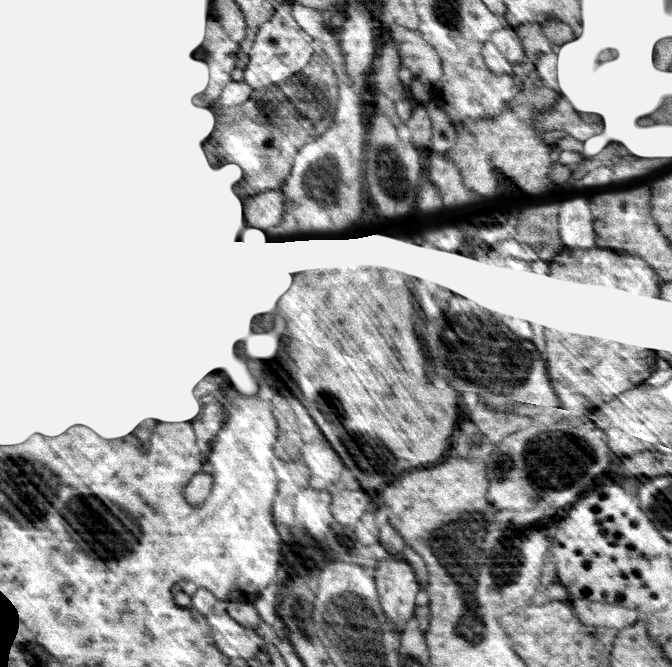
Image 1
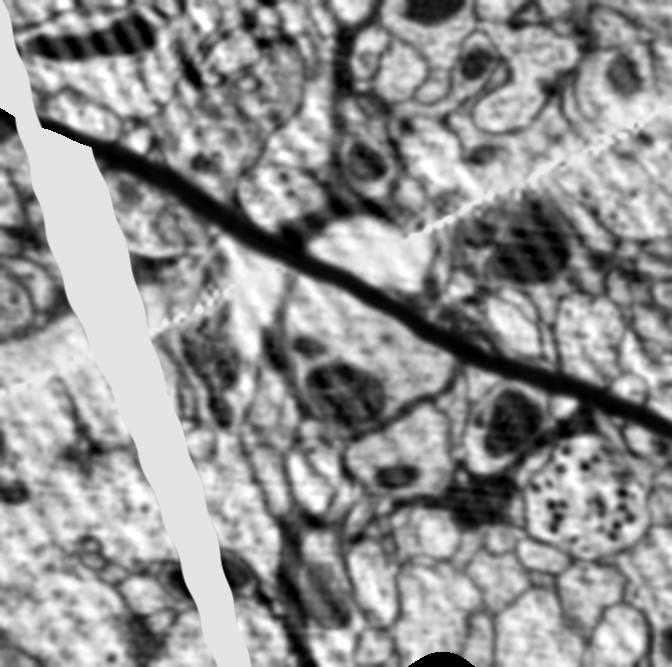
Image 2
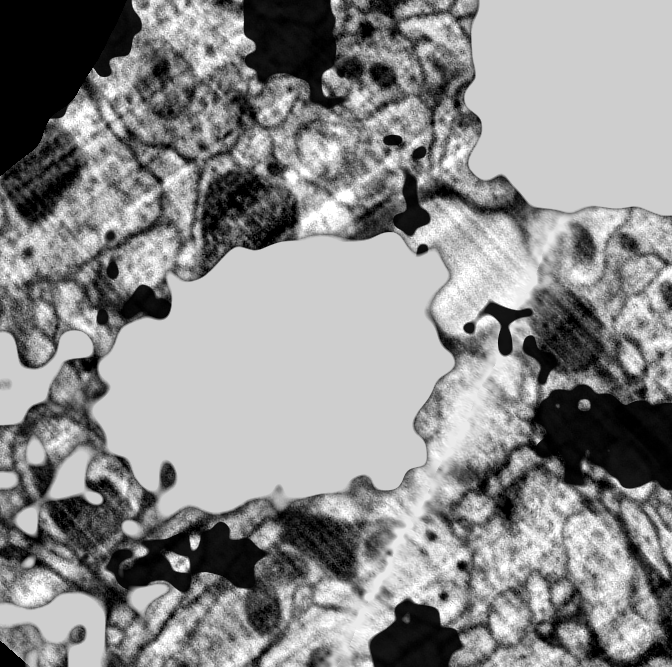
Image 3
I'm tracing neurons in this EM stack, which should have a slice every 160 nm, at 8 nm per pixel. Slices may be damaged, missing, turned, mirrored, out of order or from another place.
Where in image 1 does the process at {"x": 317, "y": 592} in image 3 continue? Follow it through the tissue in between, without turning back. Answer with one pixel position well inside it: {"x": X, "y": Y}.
{"x": 597, "y": 614}

